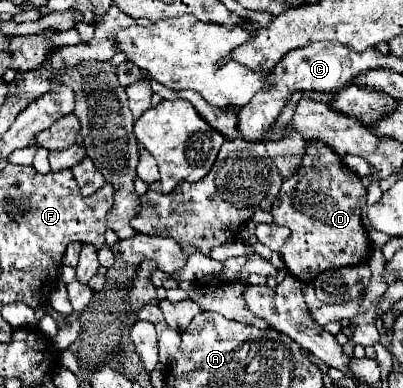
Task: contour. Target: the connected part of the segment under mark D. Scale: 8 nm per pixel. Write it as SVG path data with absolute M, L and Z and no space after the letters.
M321 142L307 144L303 168L283 180L281 192L271 208L275 224L291 230L291 236L281 246L281 256L287 270L301 282L311 282L323 270L367 262L371 242L361 224L365 200L367 190L363 188L361 178L349 170L331 148Z

